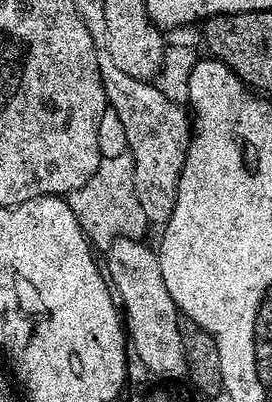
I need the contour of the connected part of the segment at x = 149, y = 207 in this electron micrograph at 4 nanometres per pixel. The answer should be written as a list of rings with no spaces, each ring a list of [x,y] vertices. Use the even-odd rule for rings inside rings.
[[[99,47],[96,51],[96,63],[100,63],[100,75],[109,108],[120,115],[124,135],[128,135],[128,152],[134,164],[136,199],[140,199],[140,207],[144,207],[144,215],[151,226],[165,226],[174,210],[180,173],[190,146],[191,114],[181,104],[168,100],[157,84],[135,81],[133,77],[124,75],[124,71],[112,63],[112,55],[105,47]]]

